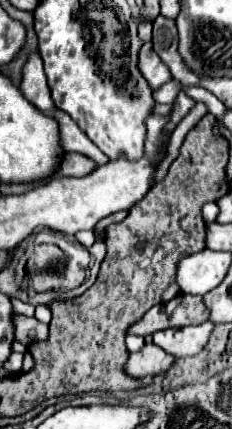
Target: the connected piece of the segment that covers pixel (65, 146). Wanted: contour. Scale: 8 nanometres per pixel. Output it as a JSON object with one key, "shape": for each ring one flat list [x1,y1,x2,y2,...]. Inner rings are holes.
{"shape":[[54,109,52,117,58,121,60,149,64,153,80,153,80,155,86,155,96,165,104,165,104,161,108,161,108,157,86,137,86,133,82,133,82,129,78,129,78,125,64,111]]}

